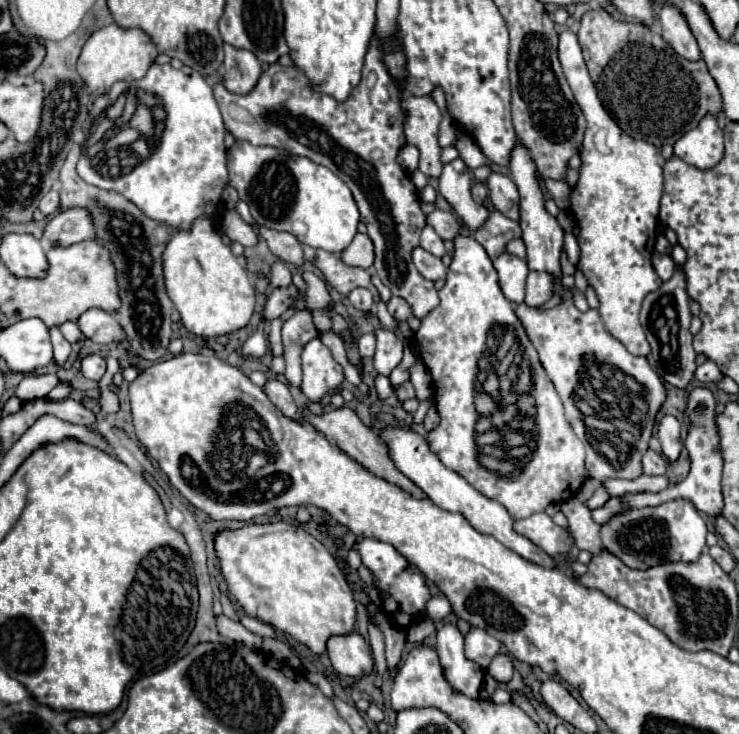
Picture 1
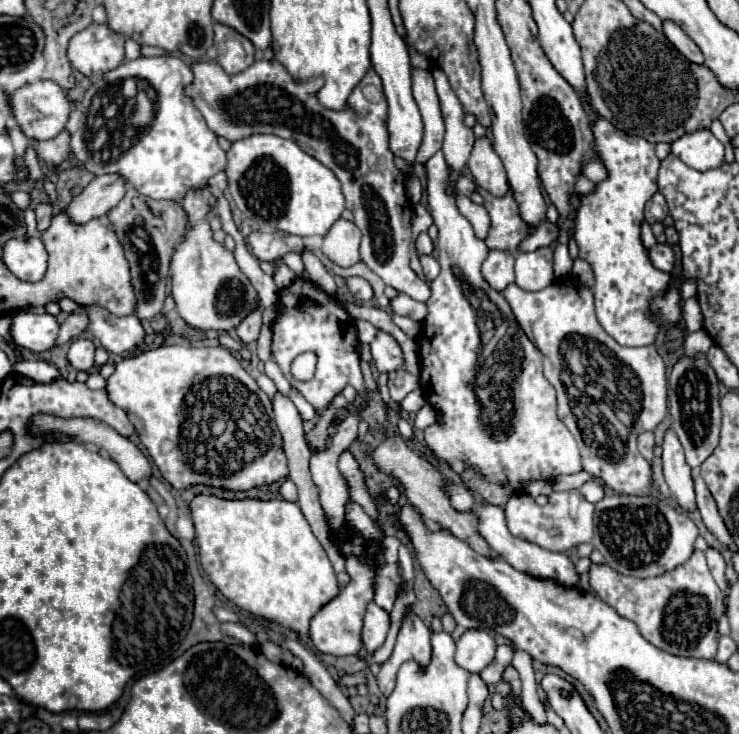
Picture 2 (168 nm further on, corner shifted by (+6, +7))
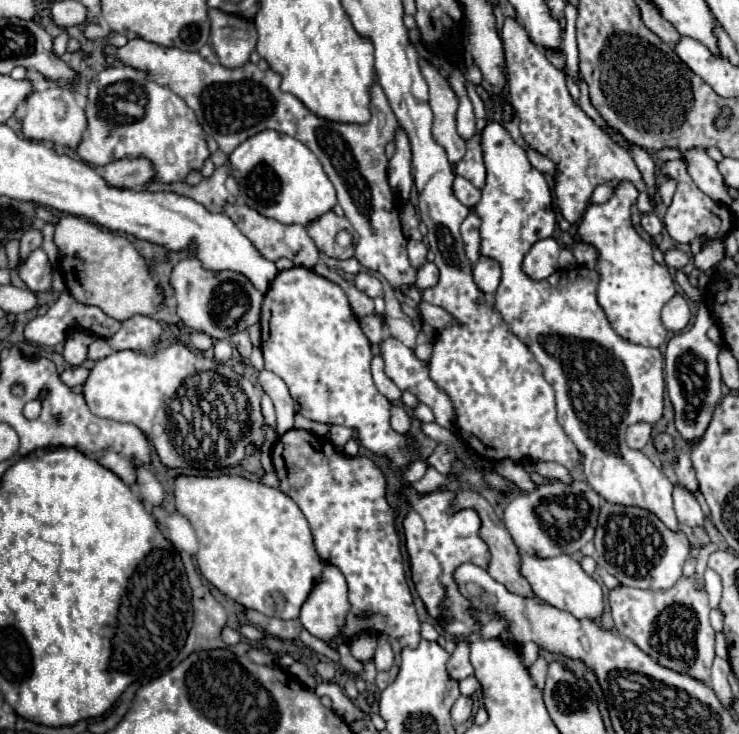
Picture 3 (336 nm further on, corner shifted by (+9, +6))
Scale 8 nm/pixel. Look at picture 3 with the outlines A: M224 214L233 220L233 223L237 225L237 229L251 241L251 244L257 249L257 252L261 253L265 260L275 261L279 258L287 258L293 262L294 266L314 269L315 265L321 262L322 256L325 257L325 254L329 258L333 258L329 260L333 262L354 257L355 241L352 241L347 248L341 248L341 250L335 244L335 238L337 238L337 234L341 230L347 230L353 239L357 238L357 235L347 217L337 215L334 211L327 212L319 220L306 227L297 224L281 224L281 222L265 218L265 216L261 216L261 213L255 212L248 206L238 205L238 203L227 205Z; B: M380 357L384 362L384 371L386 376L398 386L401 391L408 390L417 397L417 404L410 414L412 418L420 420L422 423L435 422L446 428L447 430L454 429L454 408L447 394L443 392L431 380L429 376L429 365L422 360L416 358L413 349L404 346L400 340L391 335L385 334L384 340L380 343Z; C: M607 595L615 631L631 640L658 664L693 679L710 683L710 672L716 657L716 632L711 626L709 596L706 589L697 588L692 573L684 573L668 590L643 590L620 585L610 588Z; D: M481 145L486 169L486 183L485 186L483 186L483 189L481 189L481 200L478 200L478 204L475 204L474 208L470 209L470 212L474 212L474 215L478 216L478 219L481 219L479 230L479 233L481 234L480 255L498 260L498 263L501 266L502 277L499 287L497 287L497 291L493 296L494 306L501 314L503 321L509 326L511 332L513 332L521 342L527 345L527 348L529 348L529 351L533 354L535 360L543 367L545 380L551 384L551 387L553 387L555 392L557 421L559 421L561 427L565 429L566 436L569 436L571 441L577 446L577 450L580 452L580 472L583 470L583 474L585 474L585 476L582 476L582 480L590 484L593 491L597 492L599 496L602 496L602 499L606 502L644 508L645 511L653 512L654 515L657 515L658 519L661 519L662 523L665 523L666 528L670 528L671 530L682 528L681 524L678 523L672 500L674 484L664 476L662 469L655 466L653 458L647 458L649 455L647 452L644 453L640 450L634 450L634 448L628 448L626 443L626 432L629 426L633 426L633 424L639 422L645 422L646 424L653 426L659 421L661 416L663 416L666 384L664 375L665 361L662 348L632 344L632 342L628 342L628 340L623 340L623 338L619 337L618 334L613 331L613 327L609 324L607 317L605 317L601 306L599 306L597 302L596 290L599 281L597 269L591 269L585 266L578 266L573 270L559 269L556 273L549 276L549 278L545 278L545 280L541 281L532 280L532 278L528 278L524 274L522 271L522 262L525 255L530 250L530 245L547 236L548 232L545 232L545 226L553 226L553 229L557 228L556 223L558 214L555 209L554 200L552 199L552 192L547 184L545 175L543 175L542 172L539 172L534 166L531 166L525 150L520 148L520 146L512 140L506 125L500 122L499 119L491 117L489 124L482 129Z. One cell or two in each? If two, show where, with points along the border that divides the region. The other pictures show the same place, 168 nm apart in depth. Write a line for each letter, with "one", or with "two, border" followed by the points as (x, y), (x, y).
A: two, border (306, 227), (308, 236), (321, 256)
B: two, border (417, 401), (424, 403), (431, 410), (435, 421)
C: one
D: one

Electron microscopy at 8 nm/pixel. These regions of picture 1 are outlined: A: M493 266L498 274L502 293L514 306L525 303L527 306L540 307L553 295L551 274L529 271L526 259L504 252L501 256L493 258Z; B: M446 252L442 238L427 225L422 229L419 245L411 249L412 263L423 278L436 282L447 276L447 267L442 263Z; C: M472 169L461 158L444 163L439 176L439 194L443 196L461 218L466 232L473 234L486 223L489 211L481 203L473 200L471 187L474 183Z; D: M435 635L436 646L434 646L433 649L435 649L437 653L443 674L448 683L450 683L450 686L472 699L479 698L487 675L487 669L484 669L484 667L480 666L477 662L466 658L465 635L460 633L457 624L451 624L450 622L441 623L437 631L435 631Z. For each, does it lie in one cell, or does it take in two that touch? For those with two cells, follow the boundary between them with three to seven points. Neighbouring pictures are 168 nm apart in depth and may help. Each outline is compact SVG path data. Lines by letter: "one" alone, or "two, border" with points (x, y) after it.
A: two, border (529, 271), (524, 283), (525, 302)
B: two, border (419, 245), (430, 252), (441, 259)
C: one
D: one

